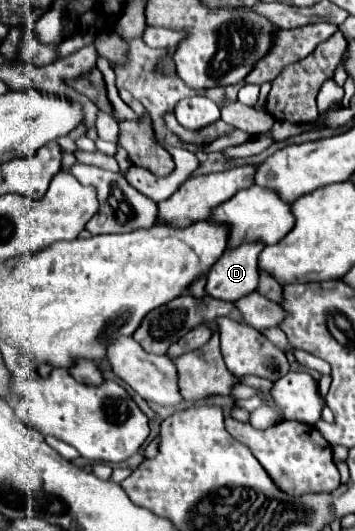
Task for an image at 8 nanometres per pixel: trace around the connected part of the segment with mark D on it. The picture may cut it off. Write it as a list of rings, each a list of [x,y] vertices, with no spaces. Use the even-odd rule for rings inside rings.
[[[253,241],[251,245],[239,245],[239,249],[225,251],[207,273],[205,291],[211,297],[231,303],[255,291],[259,283],[257,261],[263,247],[263,241]]]

